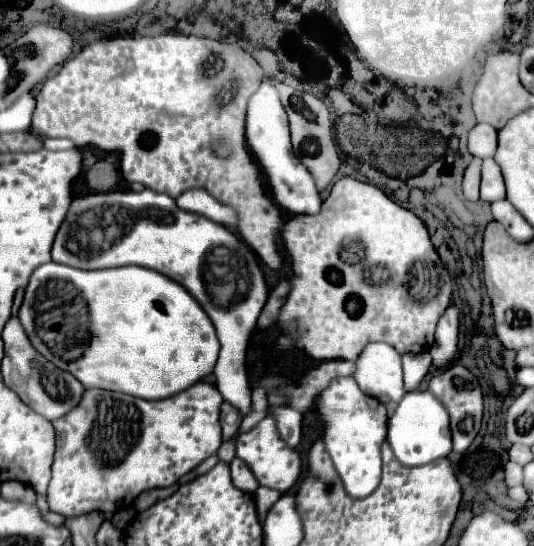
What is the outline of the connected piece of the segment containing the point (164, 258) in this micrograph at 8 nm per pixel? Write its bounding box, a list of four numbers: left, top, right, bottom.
[52,189,270,415]

